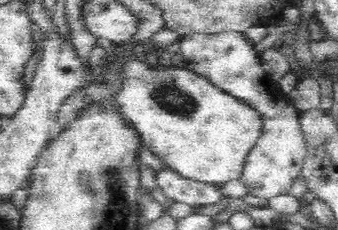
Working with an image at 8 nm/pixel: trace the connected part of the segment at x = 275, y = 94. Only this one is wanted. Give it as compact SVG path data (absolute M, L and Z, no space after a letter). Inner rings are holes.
M245 33L189 34L182 36L177 53L183 57L185 67L189 70L209 78L213 85L245 103L260 115L261 131L245 158L239 179L247 187L248 193L268 200L273 196L290 193L293 181L301 175L308 149L301 129L300 112L288 103L287 98L278 87L271 86L268 69L261 63L260 56L257 55L254 47L255 43L247 40Z

